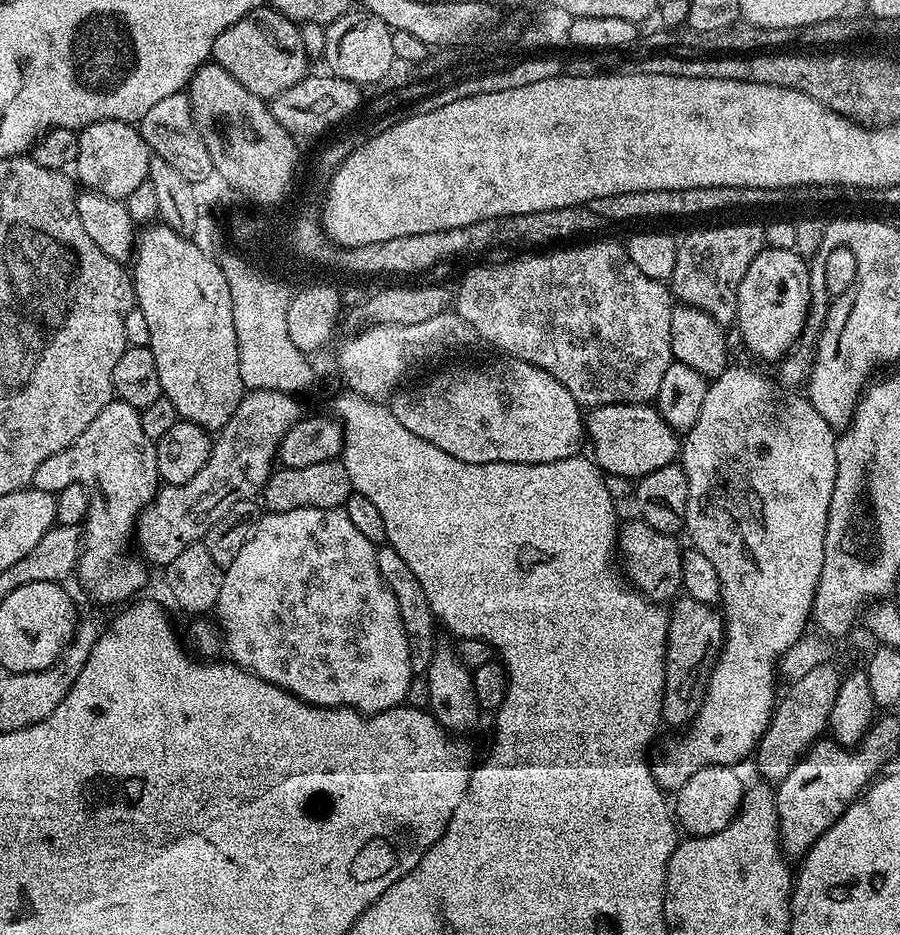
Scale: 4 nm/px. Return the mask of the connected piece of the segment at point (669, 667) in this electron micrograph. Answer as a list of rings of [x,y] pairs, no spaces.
[[[680,598],[668,612],[667,652],[664,655],[664,688],[661,721],[667,726],[685,727],[696,716],[704,700],[708,669],[723,648],[724,618],[713,605]]]

